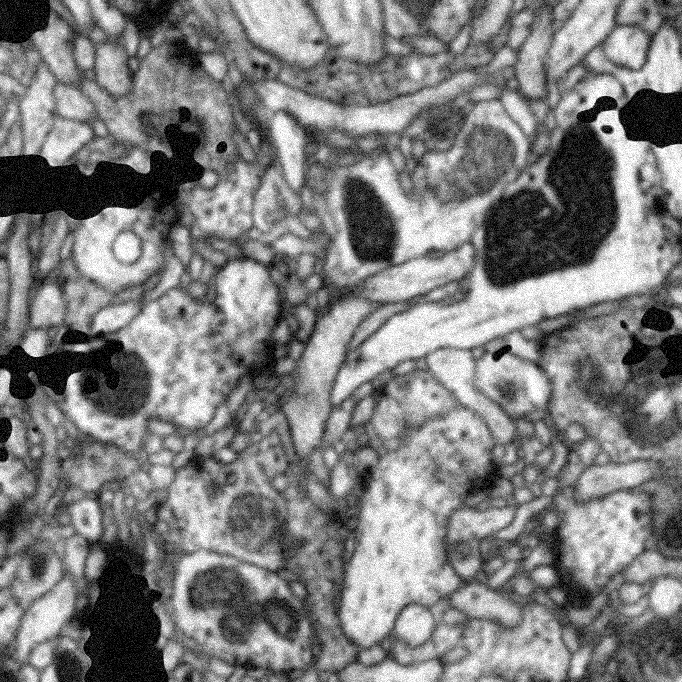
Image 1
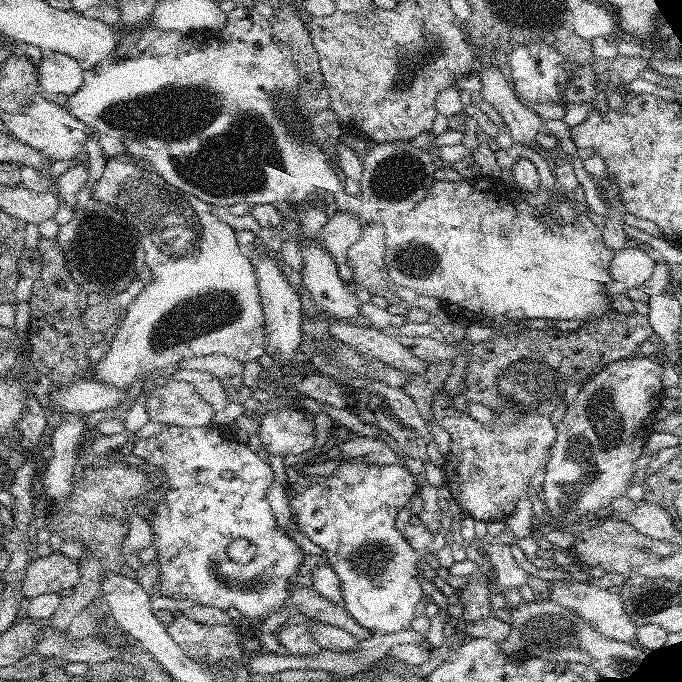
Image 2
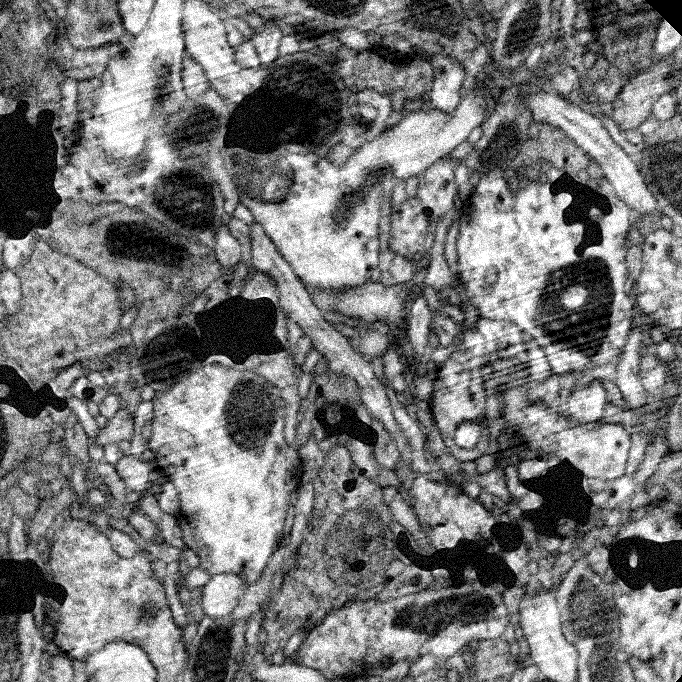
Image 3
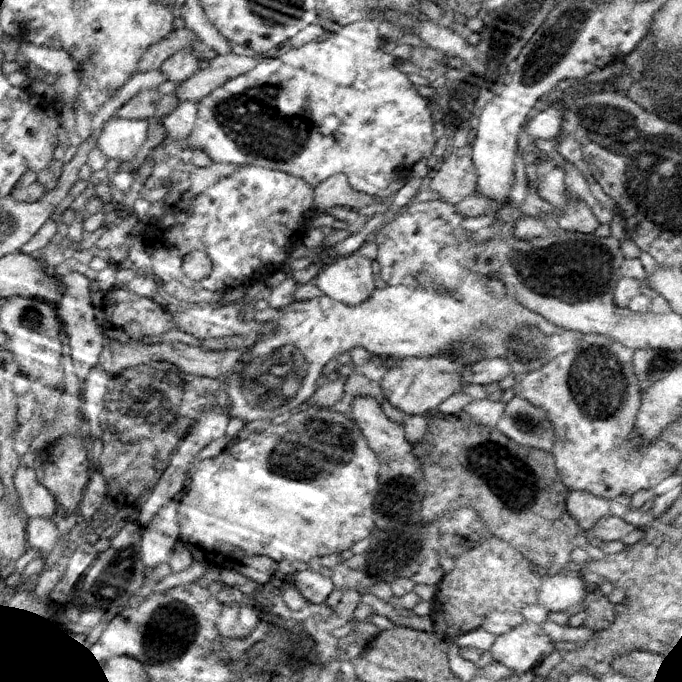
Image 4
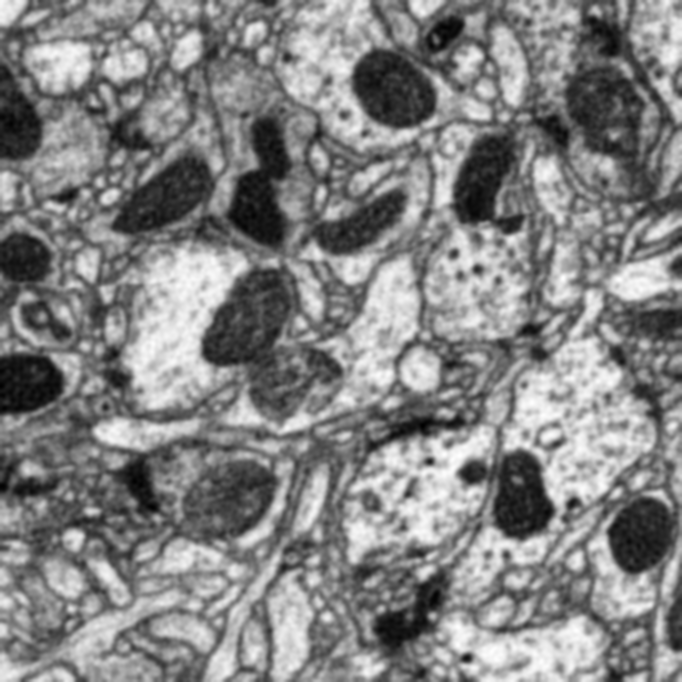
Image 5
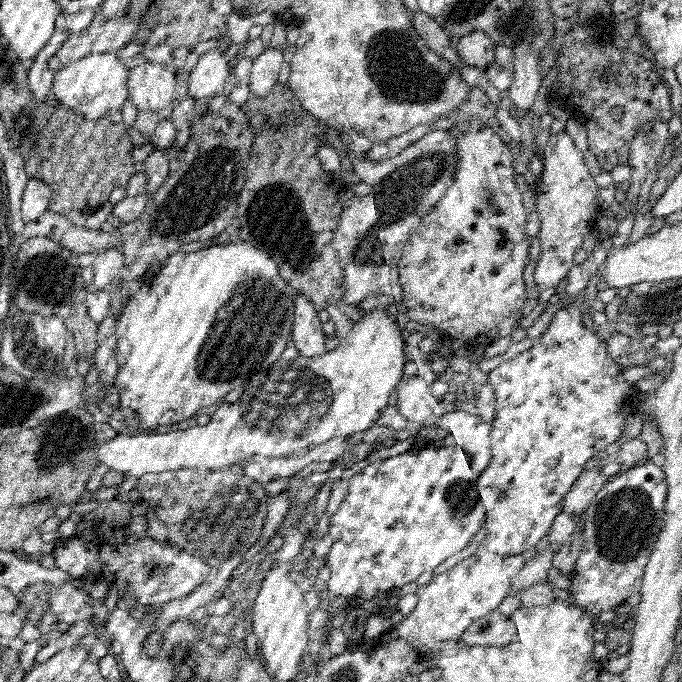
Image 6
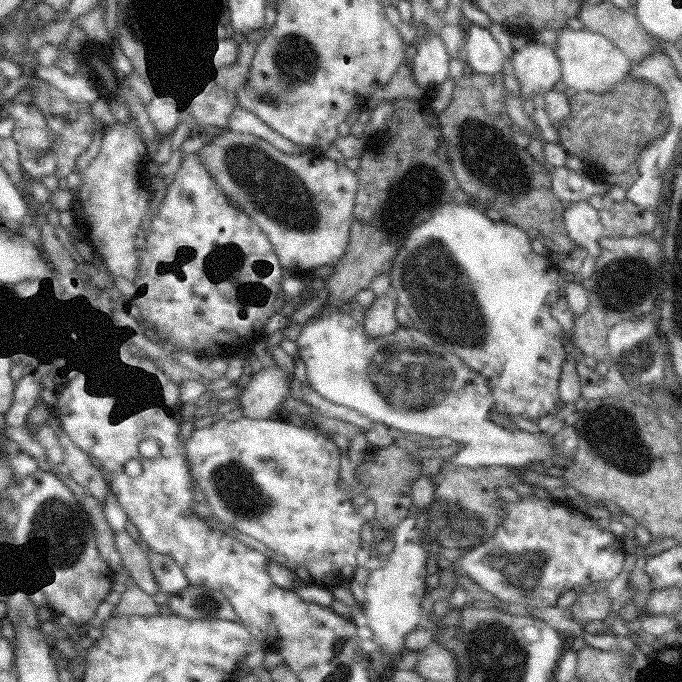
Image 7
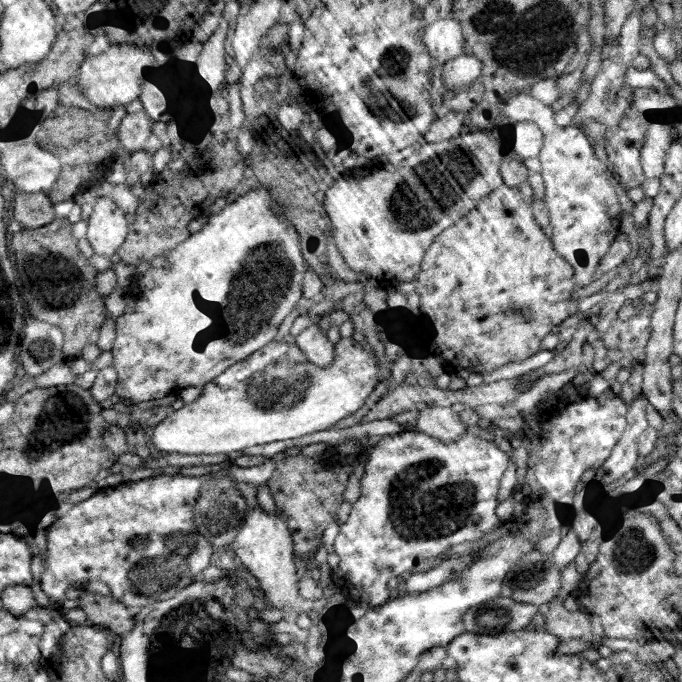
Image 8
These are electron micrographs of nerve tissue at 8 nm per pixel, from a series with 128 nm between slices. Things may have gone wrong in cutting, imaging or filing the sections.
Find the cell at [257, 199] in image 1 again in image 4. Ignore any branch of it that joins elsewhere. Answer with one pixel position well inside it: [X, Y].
[457, 177]

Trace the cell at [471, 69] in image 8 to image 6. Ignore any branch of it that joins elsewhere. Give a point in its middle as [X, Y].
[478, 50]

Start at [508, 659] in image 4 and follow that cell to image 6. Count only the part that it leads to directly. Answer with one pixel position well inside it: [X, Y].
[153, 85]

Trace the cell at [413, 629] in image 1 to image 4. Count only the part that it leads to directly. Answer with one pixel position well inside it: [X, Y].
[160, 534]

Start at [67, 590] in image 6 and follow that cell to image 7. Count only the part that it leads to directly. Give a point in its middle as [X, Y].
[596, 607]

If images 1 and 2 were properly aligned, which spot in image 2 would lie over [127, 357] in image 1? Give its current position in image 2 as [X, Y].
[349, 549]

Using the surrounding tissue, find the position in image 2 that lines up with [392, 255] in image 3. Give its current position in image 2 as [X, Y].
[232, 371]

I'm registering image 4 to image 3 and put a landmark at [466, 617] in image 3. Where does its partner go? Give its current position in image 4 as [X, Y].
[37, 340]

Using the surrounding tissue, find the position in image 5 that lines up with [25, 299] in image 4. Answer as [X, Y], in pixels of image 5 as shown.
[268, 644]

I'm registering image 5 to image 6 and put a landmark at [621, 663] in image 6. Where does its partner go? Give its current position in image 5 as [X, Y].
[641, 677]

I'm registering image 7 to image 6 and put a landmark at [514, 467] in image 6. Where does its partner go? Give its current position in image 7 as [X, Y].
[170, 472]

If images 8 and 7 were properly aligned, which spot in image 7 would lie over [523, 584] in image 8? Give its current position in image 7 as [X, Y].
[166, 573]

